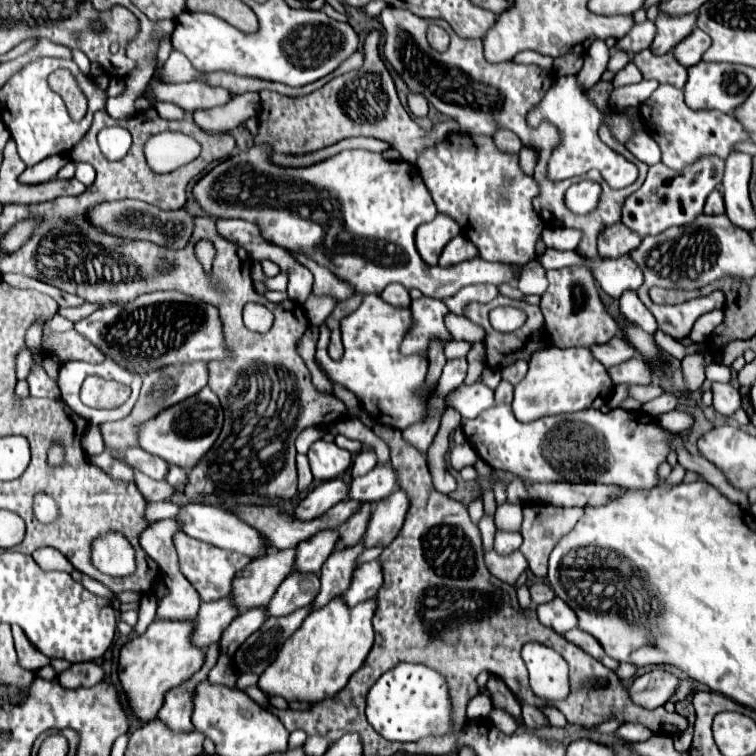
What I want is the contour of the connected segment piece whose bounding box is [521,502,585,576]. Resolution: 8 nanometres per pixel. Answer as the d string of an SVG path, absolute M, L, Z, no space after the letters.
M527 504L523 508L523 526L521 526L521 536L523 536L523 544L521 544L521 552L529 562L529 570L535 576L547 576L547 560L551 550L555 548L555 544L575 528L575 524L581 520L583 516L583 508L559 508L559 506L549 506L549 504Z

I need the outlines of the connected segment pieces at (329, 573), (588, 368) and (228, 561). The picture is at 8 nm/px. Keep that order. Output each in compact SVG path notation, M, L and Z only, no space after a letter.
M363 544L347 548L345 552L333 552L319 572L321 590L311 602L311 608L323 608L329 600L341 596L345 588L349 588L349 580L355 570L355 558L363 552Z
M549 346L539 350L529 360L529 372L515 386L513 398L513 412L521 422L533 422L537 418L549 414L565 414L565 412L579 412L591 408L595 398L605 400L613 388L609 374L601 362L597 362L589 348L557 348Z
M177 532L173 536L177 554L179 554L179 564L181 564L181 572L185 574L185 578L195 586L195 590L199 592L201 600L219 600L219 598L227 598L231 592L231 580L233 576L245 568L251 560L247 556L241 556L237 552L229 552L205 542L199 542L191 536L187 536L185 532Z

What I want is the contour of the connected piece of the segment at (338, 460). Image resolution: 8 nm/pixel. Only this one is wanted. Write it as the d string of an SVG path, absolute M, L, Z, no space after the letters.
M317 440L309 448L307 456L309 456L313 478L321 482L345 474L353 462L353 456L347 450L339 448L335 442L325 442L325 440Z

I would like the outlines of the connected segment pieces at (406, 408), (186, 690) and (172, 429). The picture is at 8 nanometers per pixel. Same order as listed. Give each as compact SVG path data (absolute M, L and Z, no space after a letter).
M365 294L361 306L341 320L341 338L345 346L345 354L341 360L331 360L327 354L329 342L329 328L319 328L319 342L317 342L317 362L325 370L331 382L345 386L353 392L361 404L361 408L371 418L385 416L389 426L405 430L417 422L427 418L429 399L434 394L437 384L433 386L429 396L421 396L419 390L427 386L427 368L429 360L419 354L405 356L401 354L401 342L405 332L413 326L413 316L409 308L397 308L387 304L379 294Z
M211 644L205 652L205 664L201 668L201 672L195 672L193 678L189 678L187 682L183 682L181 686L173 688L167 692L165 696L165 704L163 708L159 710L157 718L175 734L187 734L187 732L193 732L195 726L191 722L191 714L193 714L193 694L195 694L195 688L207 680L207 674L209 670L213 668L213 664L217 662L219 658L219 648L217 644Z
M205 386L199 394L191 396L181 404L175 404L173 408L167 408L157 418L153 418L153 422L143 424L139 432L139 446L167 460L169 464L191 470L215 444L221 426L223 426L223 414L221 414L219 398L209 386Z

